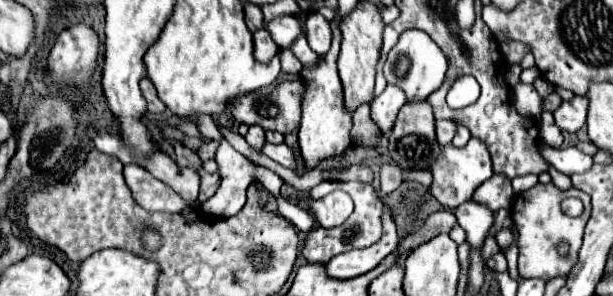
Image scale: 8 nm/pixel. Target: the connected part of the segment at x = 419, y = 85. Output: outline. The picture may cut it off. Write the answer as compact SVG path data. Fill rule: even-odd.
M406 29L398 43L394 45L394 49L390 51L388 55L388 61L384 65L384 75L386 75L386 81L388 83L394 83L398 87L404 89L408 101L418 101L418 99L426 99L428 95L432 95L442 83L444 83L444 77L446 77L446 71L448 71L448 59L446 55L438 49L436 41L428 35L428 33L422 33L418 29ZM400 57L406 57L408 59L408 73L404 77L400 77L396 73L396 65L398 65L398 59Z

